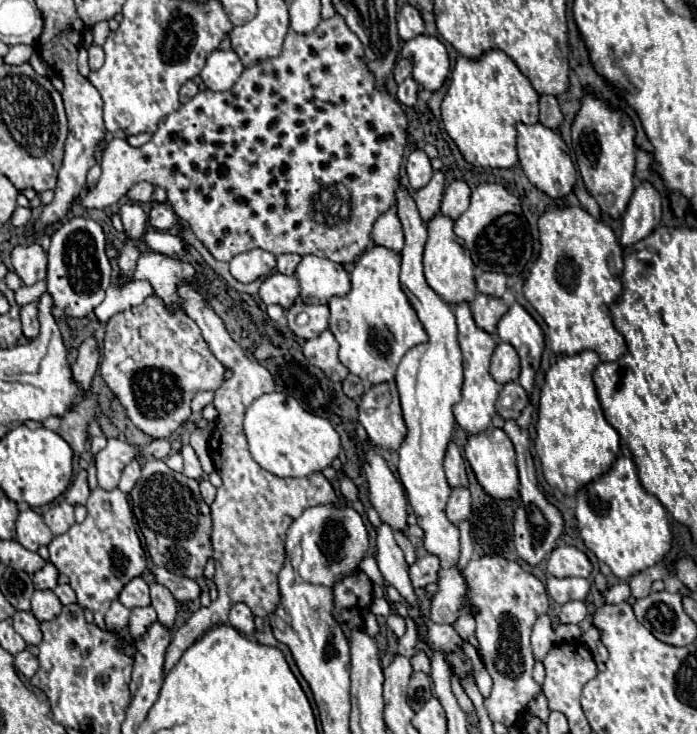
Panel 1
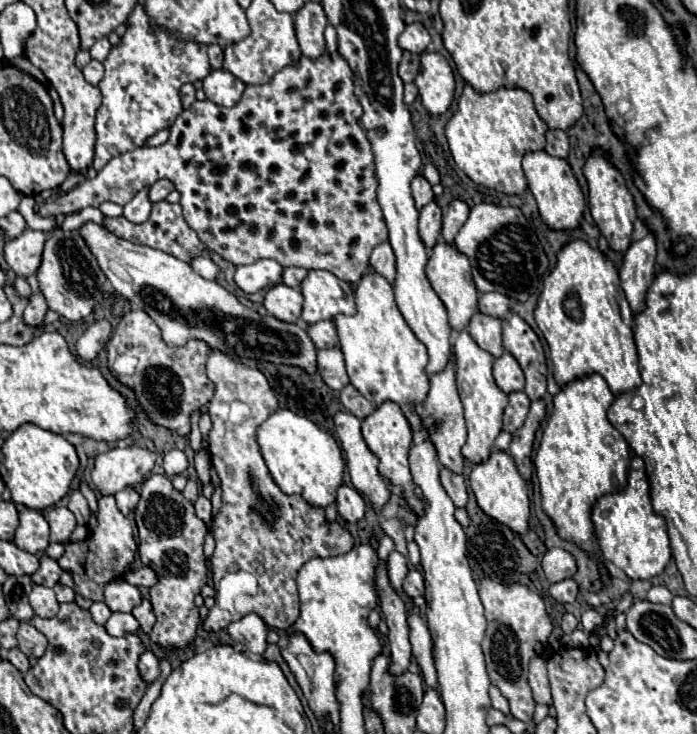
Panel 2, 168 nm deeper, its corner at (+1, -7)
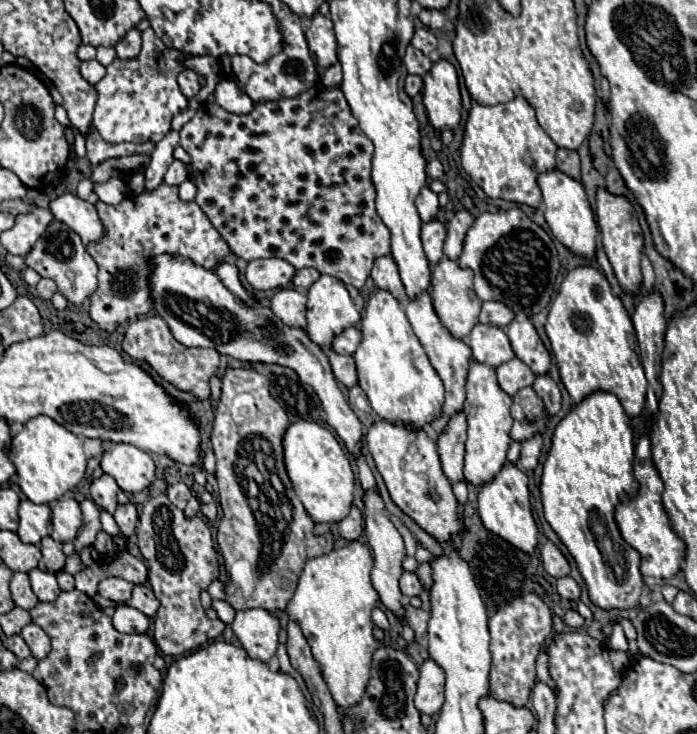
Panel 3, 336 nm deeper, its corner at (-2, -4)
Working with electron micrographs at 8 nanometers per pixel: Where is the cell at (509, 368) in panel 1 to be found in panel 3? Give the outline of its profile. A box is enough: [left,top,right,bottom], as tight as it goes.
[495,358,535,396]

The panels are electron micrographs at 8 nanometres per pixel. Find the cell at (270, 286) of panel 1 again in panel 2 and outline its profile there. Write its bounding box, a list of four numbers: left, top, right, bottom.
[264,283,302,323]

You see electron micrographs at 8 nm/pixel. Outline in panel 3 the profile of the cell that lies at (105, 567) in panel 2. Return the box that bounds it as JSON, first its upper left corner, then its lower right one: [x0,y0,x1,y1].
[89,474,119,512]

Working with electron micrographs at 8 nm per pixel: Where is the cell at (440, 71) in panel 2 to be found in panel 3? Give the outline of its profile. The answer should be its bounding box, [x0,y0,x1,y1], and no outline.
[423,60,461,132]

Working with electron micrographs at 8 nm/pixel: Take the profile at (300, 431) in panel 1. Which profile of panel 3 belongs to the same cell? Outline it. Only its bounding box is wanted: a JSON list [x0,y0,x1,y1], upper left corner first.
[283,420,355,524]

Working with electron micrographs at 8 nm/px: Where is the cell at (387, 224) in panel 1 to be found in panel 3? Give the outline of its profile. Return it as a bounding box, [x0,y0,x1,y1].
[371,256,407,302]

